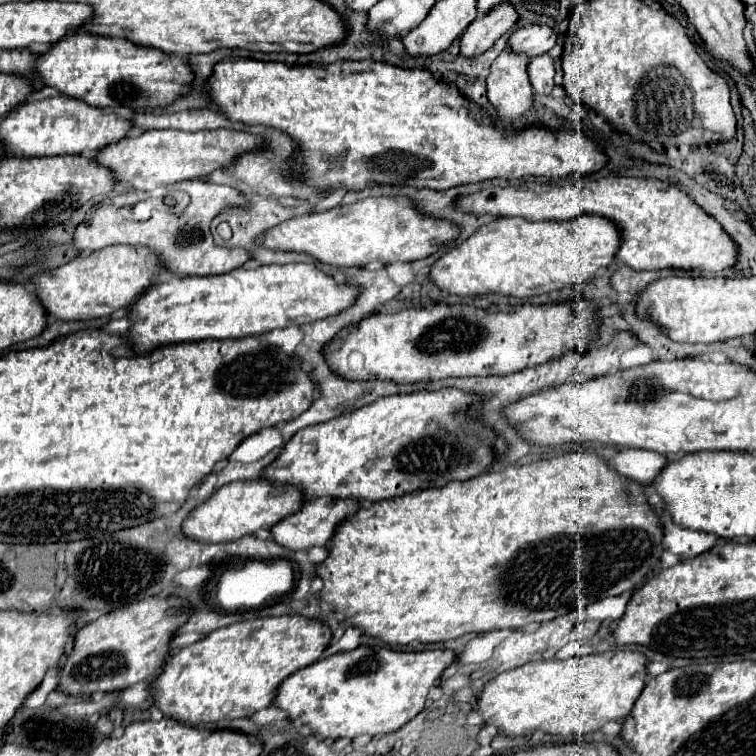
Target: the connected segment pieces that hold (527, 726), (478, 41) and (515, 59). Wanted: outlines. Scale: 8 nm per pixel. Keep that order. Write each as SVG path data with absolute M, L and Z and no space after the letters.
M606 651L592 653L570 659L550 659L550 661L530 661L522 667L504 671L502 675L488 681L478 695L476 711L482 717L484 725L494 725L506 737L530 735L536 729L542 733L554 735L586 735L598 731L608 721L622 721L632 705L636 703L644 681L646 681L646 659L638 651Z
M508 1L500 3L486 17L472 21L468 29L462 33L460 37L462 55L466 57L482 55L496 43L496 39L500 39L506 31L510 31L516 21L518 21L518 15L514 7Z
M502 51L490 67L486 79L488 99L498 117L514 121L534 107L534 89L526 73L528 57L512 51Z

